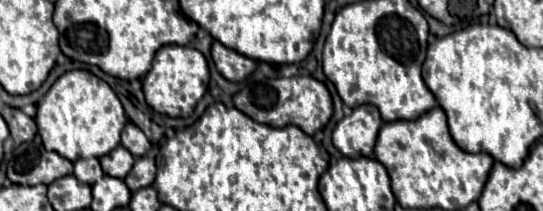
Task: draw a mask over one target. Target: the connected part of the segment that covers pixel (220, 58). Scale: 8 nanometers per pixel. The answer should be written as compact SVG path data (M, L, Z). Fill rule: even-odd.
M213 42L211 56L213 56L215 68L229 82L243 82L257 68L257 62L255 60L241 56L239 52L235 52L231 48L225 48L221 42Z

